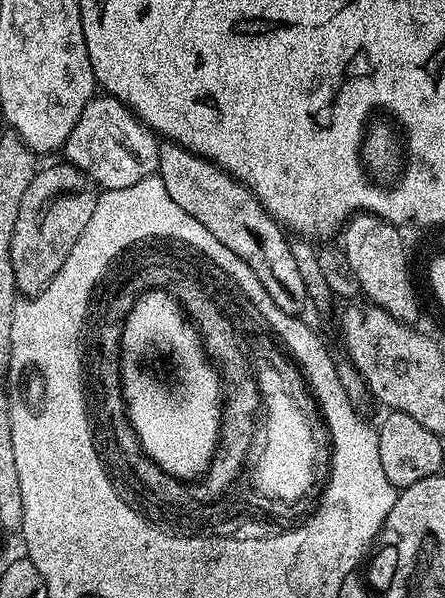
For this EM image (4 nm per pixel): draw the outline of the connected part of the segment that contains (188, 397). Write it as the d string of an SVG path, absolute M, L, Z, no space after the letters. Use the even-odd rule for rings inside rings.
M146 294L142 302L138 302L138 310L130 314L130 330L126 330L126 374L120 374L120 384L124 394L130 394L130 410L134 410L134 426L138 426L138 434L142 434L142 442L146 442L146 454L154 454L166 470L174 470L174 474L194 474L194 478L202 478L202 482L210 482L210 478L222 478L224 474L206 474L206 458L210 458L210 446L214 446L214 438L220 432L218 422L218 400L224 402L224 390L218 390L218 382L214 382L214 370L202 362L202 350L198 350L198 338L194 338L194 330L182 322L182 314L178 314L178 306L166 298L166 294ZM174 358L174 370L166 370L166 362ZM170 374L178 374L178 382L170 386Z

